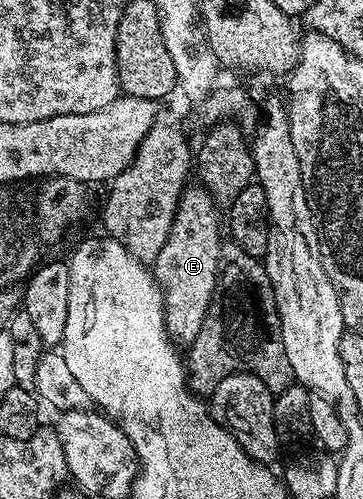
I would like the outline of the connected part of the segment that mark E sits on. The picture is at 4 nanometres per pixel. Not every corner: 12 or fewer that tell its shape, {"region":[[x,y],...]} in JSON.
{"region":[[187,185],[152,263],[166,335],[190,347],[216,288],[215,200]]}

